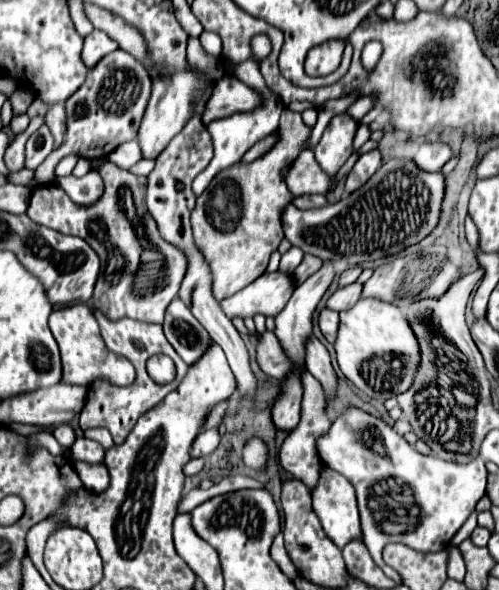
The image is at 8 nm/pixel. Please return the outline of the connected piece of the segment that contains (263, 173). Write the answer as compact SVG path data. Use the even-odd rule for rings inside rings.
M290 109L282 111L280 123L284 123L284 131L280 133L280 141L274 149L250 165L238 163L232 169L224 169L196 201L196 209L192 213L194 241L210 263L214 297L218 301L256 281L266 271L270 255L284 239L282 205L288 205L292 197L280 177L280 171L300 153L302 145L310 139L312 129L304 125L300 113Z

